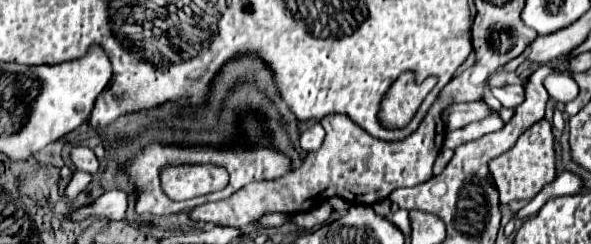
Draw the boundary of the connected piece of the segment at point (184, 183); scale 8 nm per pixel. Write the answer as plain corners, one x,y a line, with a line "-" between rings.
179,165
163,169
163,189
173,201
221,190
227,184
227,171
216,165

